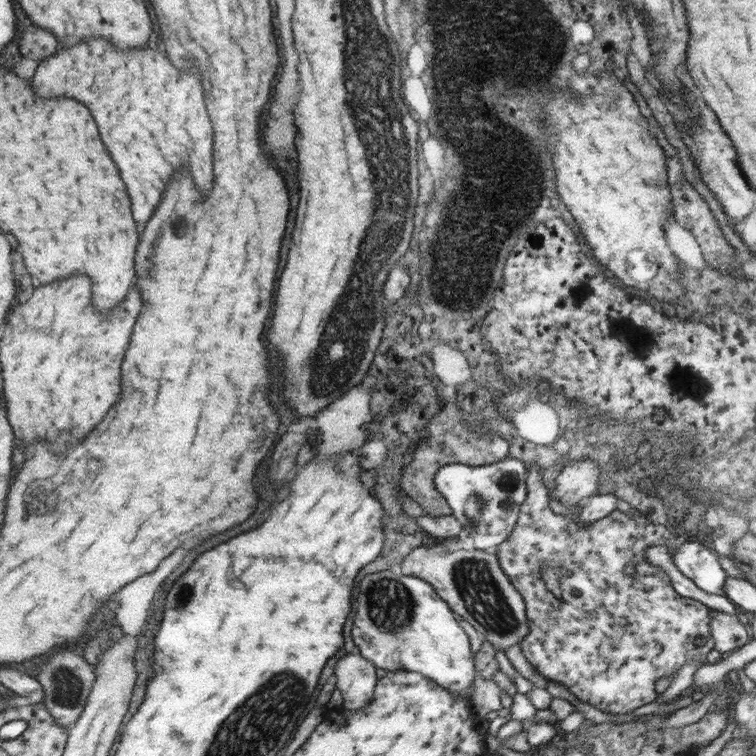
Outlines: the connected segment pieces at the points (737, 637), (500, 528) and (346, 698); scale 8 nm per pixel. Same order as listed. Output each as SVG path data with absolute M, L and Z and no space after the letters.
M711 611L711 634L715 649L723 652L732 652L741 649L747 644L750 631L747 626L738 621L737 615Z
M506 458L484 466L445 464L436 471L435 487L451 508L451 514L461 522L464 530L468 530L468 536L474 540L475 548L496 554L498 545L502 544L513 532L520 507L527 497L527 472L525 464L514 458Z
M360 652L348 653L335 665L336 687L343 696L344 710L358 710L372 702L376 683L376 667Z

